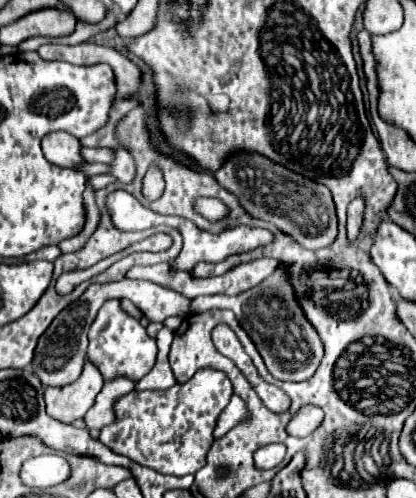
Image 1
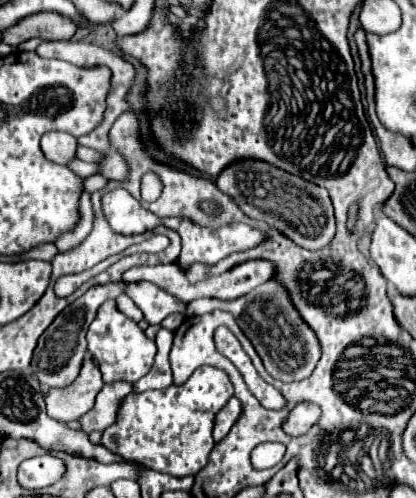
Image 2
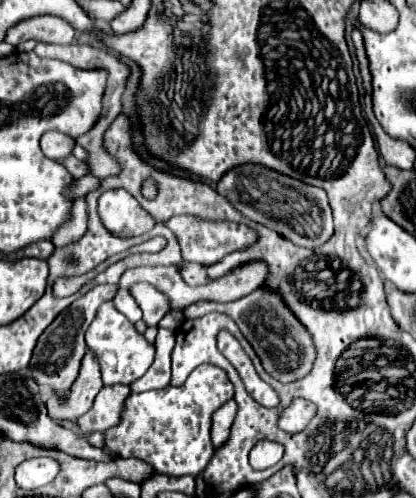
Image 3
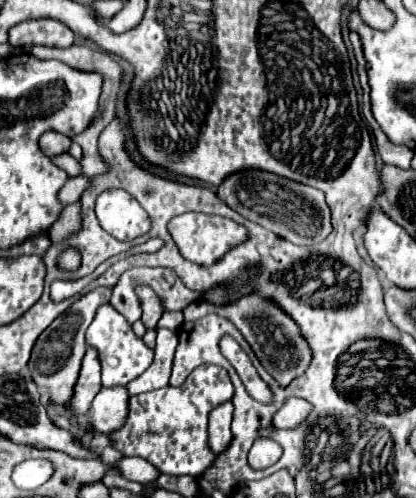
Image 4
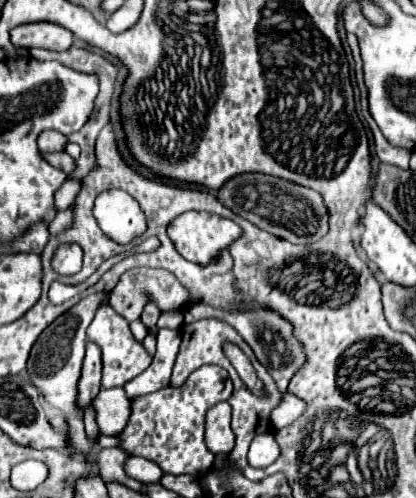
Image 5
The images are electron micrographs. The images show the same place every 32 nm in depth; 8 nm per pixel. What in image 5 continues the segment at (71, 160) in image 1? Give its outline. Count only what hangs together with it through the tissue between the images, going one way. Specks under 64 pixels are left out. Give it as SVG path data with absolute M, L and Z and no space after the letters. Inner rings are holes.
M44 130L38 136L38 148L42 152L60 152L60 150L64 150L66 144L68 144L66 138L56 130Z

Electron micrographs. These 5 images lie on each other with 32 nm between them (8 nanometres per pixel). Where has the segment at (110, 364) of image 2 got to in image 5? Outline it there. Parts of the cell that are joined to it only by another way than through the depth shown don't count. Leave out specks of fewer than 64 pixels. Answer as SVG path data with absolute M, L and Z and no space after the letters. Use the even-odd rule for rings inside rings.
M102 304L88 328L88 340L96 342L102 350L102 364L104 364L104 372L102 372L102 386L104 388L114 388L114 386L124 386L128 380L136 378L140 372L144 372L152 358L148 356L148 352L144 350L144 346L140 342L134 340L128 322L116 314L112 310L110 304Z

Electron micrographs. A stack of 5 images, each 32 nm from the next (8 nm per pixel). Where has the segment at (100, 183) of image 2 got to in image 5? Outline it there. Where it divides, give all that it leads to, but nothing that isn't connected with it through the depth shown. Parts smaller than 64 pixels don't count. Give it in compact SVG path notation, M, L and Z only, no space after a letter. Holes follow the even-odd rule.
M66 180L58 190L56 190L56 212L62 212L62 210L66 210L70 204L72 204L72 200L74 200L74 196L78 194L78 190L80 190L80 180Z

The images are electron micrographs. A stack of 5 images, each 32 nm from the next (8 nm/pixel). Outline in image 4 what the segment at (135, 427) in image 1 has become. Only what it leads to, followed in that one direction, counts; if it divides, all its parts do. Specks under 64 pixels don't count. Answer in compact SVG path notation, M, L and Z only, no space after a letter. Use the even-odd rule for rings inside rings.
M202 364L182 386L160 388L154 392L130 398L130 414L126 424L110 434L112 446L124 456L140 456L152 462L162 474L170 476L200 476L214 462L214 452L208 448L208 412L230 400L234 386L224 368Z

